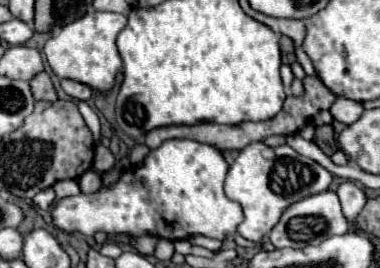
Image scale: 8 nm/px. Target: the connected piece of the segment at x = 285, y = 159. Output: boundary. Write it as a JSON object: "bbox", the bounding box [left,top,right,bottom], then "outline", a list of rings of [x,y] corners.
{"bbox":[225,142,331,244],"outline":[[[253,142],[239,152],[235,162],[229,166],[225,180],[225,194],[239,202],[243,208],[243,222],[237,226],[237,232],[259,244],[261,238],[279,222],[285,208],[307,196],[325,192],[331,184],[331,174],[319,166],[315,160],[297,154],[291,146],[283,144],[269,148],[263,142]]]}

